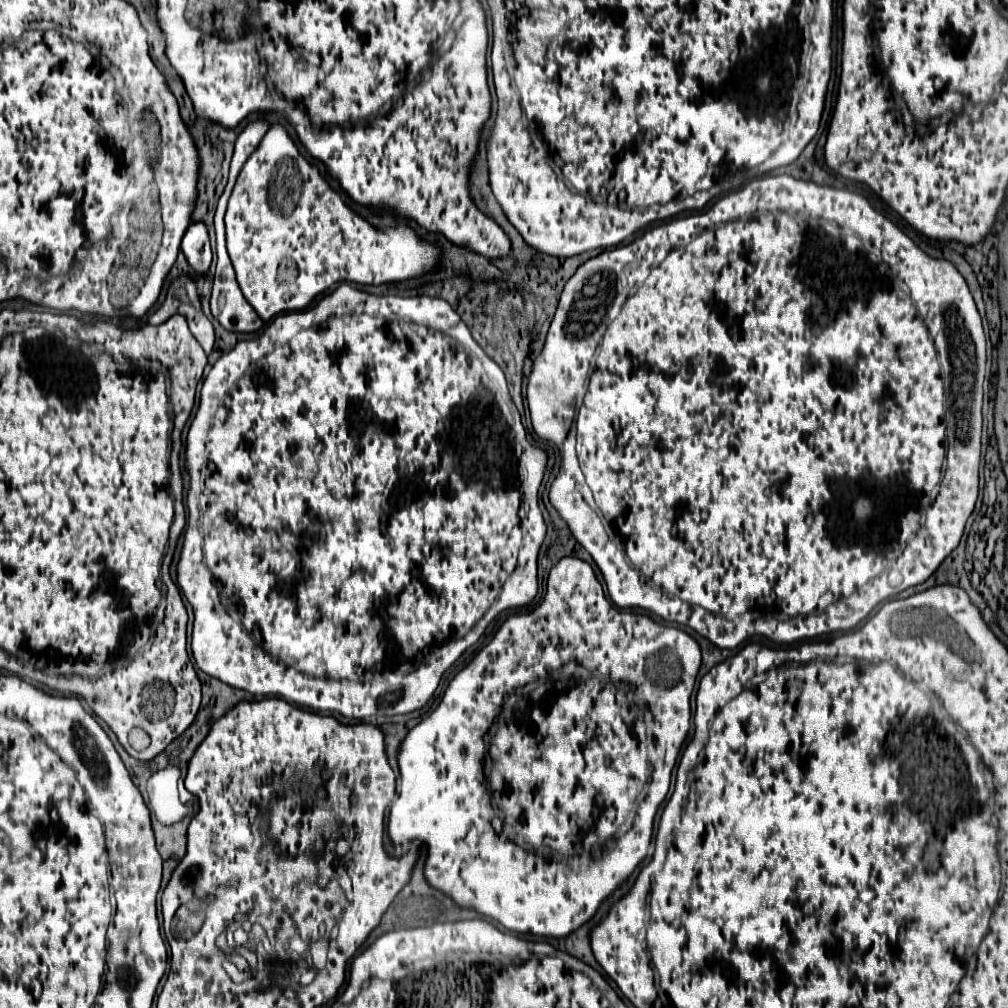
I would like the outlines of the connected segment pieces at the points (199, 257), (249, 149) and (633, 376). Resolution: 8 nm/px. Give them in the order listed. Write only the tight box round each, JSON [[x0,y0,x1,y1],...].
[[181,222,211,272],[227,120,269,188],[527,174,986,650]]

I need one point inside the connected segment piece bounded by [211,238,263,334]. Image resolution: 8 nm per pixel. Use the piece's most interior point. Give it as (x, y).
(229, 307)

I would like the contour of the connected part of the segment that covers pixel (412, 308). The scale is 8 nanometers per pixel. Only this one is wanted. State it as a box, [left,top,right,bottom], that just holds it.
[177,284,549,720]

